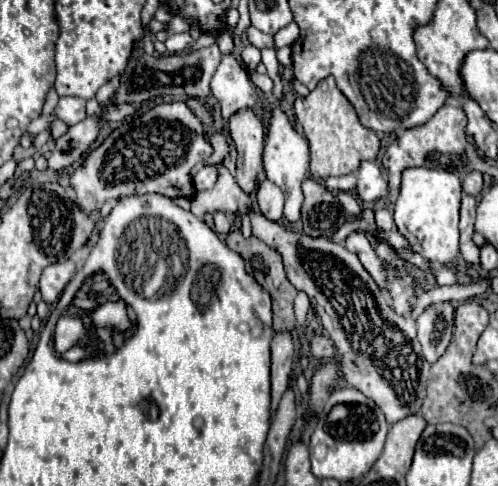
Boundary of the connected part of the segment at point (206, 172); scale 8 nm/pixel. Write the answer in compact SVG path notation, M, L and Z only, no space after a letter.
M204 164L204 168L200 168L198 174L194 176L194 186L198 190L208 190L212 188L214 182L216 182L216 168L212 168L210 164Z

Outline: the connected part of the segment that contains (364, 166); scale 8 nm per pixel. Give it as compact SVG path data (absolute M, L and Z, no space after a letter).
M362 162L356 174L356 196L362 202L374 202L388 194L388 182L376 162Z

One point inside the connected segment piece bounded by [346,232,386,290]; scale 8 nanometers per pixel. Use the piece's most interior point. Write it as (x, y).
(358, 242)

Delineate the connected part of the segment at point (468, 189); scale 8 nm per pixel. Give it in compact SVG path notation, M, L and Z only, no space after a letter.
M476 170L468 172L468 174L464 176L464 180L462 180L462 190L464 190L466 194L476 196L476 194L482 190L482 174L476 172Z

